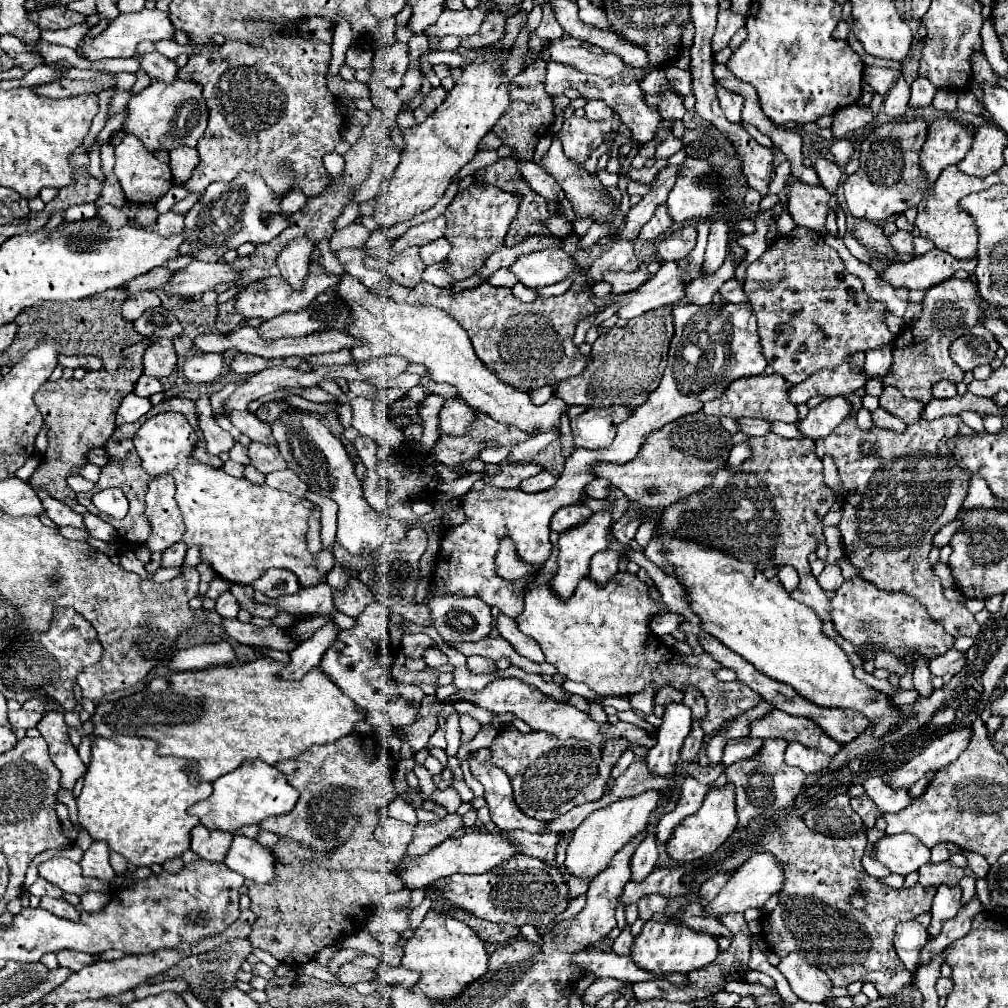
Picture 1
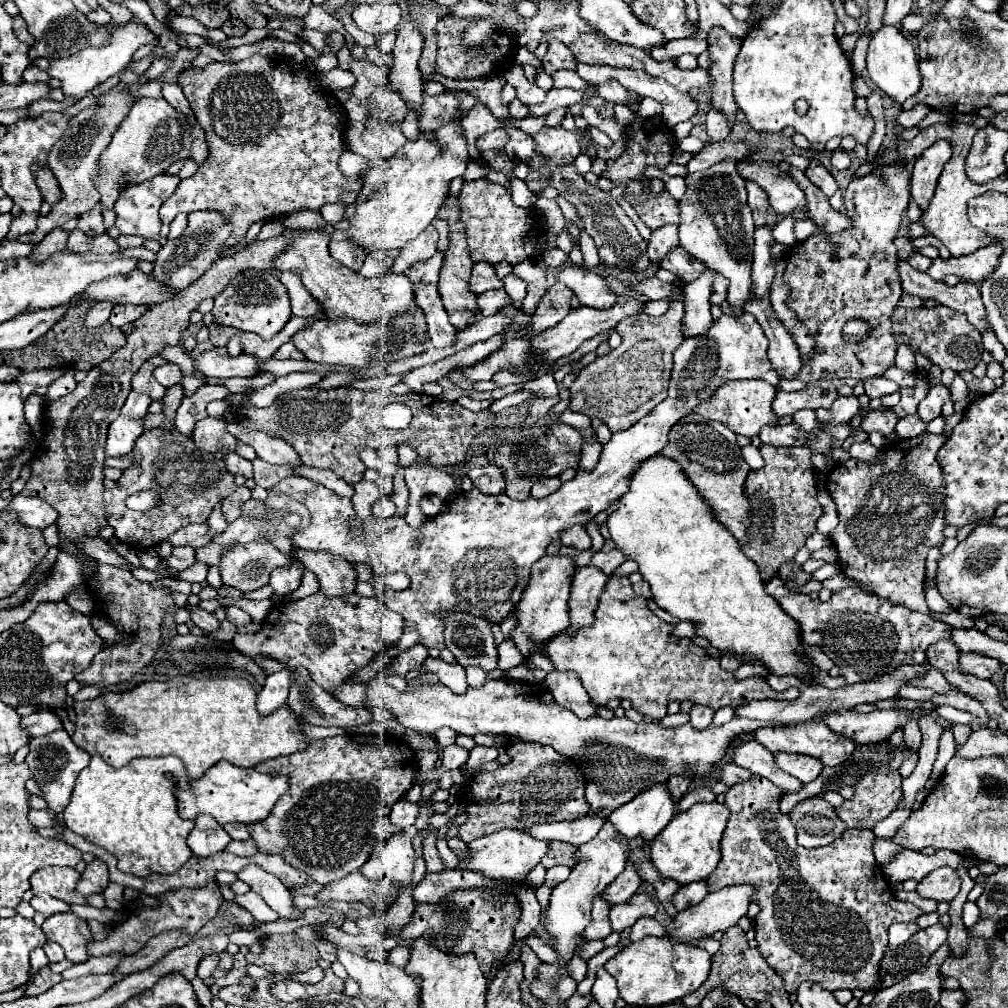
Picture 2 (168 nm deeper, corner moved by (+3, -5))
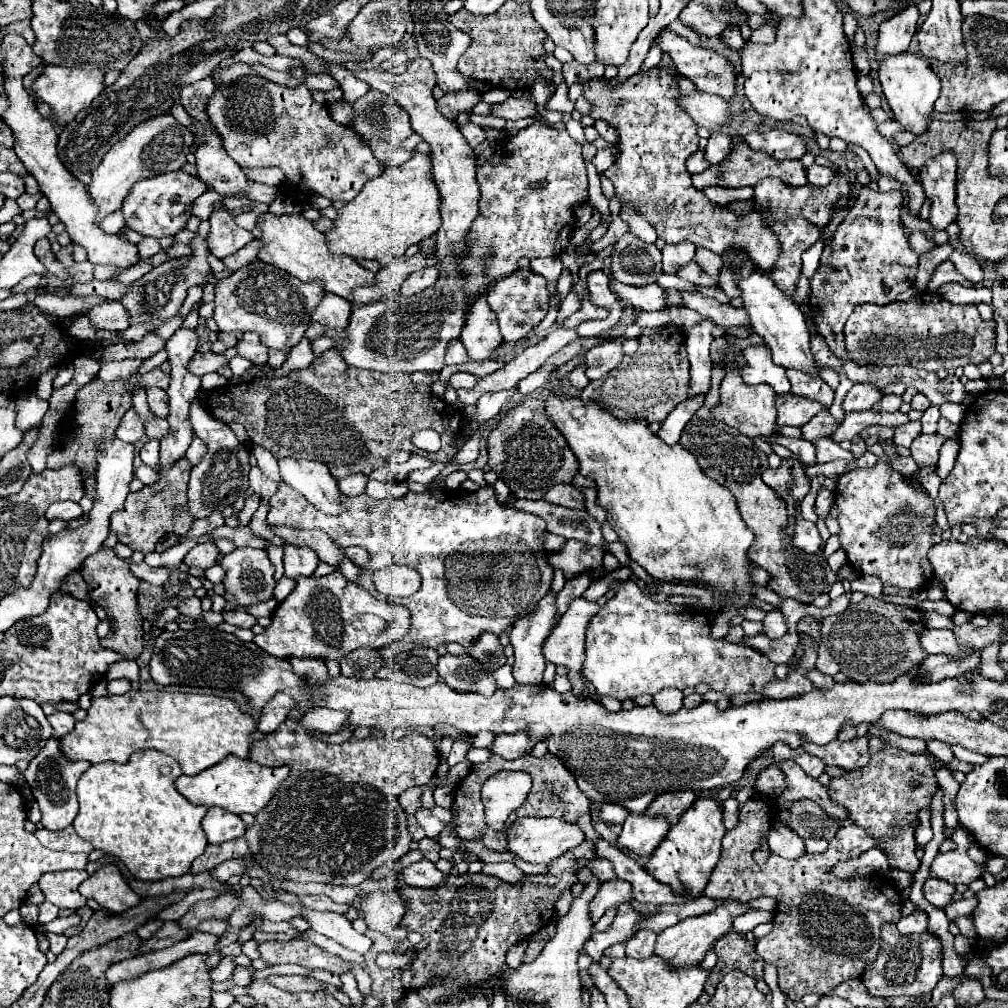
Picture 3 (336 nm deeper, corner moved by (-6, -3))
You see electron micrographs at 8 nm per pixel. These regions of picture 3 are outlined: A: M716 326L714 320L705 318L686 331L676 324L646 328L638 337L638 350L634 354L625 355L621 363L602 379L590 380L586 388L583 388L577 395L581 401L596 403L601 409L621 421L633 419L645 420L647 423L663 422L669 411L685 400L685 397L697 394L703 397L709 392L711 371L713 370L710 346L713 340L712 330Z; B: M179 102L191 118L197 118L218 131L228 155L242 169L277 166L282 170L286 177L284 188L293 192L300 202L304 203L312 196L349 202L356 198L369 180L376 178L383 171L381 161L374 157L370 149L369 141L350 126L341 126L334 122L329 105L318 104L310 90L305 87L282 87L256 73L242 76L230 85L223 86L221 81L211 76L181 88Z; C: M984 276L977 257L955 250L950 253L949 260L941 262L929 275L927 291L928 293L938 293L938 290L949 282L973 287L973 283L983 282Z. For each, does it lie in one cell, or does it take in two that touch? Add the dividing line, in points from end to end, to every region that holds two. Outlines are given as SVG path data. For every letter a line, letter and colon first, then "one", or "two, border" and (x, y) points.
A: two, border (685, 331), (684, 348), (687, 353), (690, 374), (687, 396)
B: two, border (216, 80), (212, 93), (205, 104), (205, 114), (213, 127)
C: two, border (949, 260), (960, 272), (972, 283)

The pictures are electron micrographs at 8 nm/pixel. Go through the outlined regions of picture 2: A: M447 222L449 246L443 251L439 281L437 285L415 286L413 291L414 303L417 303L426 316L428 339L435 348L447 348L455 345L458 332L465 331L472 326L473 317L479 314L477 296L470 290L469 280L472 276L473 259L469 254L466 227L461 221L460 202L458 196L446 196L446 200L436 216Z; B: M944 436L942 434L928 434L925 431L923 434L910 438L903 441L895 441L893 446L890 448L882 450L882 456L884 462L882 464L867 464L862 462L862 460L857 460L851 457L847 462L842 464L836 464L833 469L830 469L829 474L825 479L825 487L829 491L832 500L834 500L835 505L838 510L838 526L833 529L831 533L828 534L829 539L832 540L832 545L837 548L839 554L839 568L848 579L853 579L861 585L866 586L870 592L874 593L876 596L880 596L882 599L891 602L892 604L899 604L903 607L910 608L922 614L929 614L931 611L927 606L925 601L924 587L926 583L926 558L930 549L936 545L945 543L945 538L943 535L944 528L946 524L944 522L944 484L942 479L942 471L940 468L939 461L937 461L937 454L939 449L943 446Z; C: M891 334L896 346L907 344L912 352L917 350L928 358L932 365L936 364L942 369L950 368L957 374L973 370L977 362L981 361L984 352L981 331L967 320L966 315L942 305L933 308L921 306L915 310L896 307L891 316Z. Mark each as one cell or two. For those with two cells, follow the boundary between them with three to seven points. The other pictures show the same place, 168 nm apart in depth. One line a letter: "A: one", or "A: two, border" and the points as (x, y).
A: two, border (437, 285), (437, 291), (444, 310), (448, 315), (448, 320), (457, 332)
B: one
C: one

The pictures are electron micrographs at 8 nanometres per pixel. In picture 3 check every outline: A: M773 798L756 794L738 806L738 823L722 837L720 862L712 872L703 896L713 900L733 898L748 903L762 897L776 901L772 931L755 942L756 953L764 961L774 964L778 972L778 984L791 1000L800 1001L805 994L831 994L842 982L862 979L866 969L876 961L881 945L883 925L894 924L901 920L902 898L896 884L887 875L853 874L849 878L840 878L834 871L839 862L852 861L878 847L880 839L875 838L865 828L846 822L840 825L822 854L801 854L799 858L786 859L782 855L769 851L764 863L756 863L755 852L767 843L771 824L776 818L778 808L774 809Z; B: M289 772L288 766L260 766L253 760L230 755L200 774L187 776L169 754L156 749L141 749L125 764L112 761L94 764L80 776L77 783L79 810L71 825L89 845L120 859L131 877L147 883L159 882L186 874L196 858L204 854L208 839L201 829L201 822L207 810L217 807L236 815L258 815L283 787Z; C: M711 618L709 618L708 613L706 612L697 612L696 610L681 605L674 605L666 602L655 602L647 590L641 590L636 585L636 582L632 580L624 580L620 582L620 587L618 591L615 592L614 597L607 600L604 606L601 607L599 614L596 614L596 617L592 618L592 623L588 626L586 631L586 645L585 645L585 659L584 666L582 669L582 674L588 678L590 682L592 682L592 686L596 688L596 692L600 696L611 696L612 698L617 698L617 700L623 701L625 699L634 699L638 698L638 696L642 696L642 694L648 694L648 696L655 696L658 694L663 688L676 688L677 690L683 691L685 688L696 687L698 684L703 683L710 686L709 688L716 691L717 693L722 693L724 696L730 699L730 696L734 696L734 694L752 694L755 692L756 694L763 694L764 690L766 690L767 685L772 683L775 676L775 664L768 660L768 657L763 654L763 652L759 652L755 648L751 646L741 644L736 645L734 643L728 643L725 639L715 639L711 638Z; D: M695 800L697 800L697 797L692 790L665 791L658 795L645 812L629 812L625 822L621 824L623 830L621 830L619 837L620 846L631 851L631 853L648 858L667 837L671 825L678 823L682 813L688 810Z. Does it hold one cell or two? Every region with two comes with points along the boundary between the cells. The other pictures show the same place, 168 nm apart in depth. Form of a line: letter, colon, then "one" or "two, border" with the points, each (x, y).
A: one
B: two, border (183, 773), (175, 780), (175, 789), (193, 805), (203, 805), (209, 808)
C: one
D: two, border (645, 810), (650, 814), (662, 813), (671, 824)

